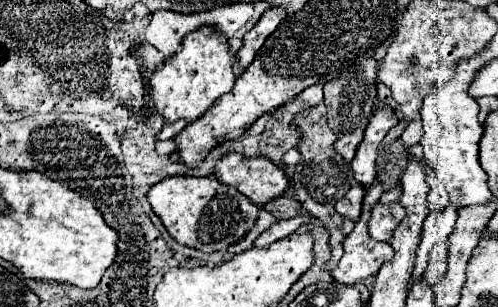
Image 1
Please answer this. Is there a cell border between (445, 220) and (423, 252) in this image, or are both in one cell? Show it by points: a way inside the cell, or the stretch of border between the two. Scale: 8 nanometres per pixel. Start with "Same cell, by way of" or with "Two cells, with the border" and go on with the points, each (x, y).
Same cell, by way of (437, 237), (424, 247)

